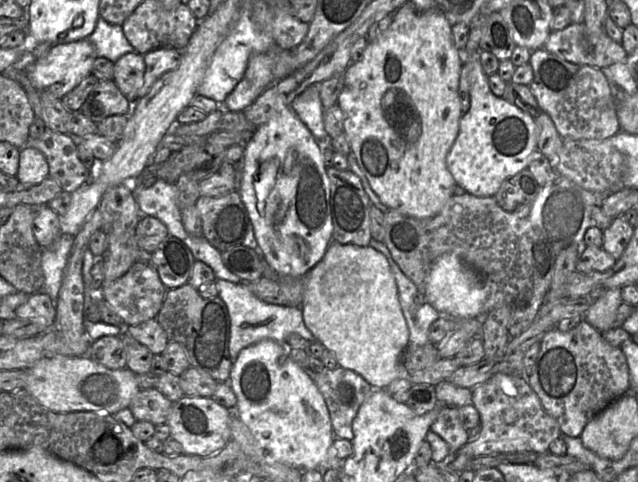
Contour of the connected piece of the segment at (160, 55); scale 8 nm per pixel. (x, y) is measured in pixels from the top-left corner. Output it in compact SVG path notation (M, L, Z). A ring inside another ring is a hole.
M158 48L143 56L146 67L144 83L138 90L138 99L146 96L161 76L178 67L182 58L182 52L174 48Z

